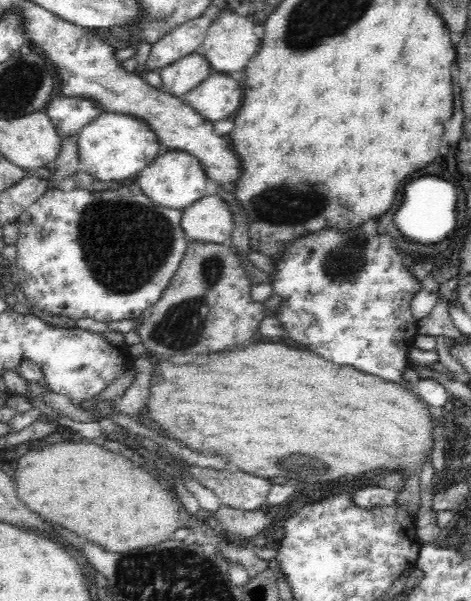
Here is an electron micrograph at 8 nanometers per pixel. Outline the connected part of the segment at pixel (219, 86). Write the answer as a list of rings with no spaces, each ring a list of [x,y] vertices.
[[[215,73],[183,95],[182,99],[202,118],[218,122],[230,118],[240,108],[242,89],[232,76]]]

